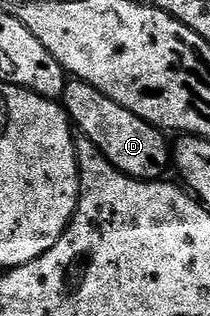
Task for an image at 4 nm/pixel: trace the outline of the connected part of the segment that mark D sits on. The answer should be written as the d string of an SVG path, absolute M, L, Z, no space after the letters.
M69 80L64 86L64 93L60 98L61 104L68 113L68 118L73 126L96 147L100 153L116 170L130 178L137 178L139 181L156 181L161 180L170 169L172 163L172 149L168 145L165 132L156 128L152 124L146 123L145 120L138 118L133 112L127 111L121 104L114 103L106 95L102 95L94 87L90 87L85 81Z

